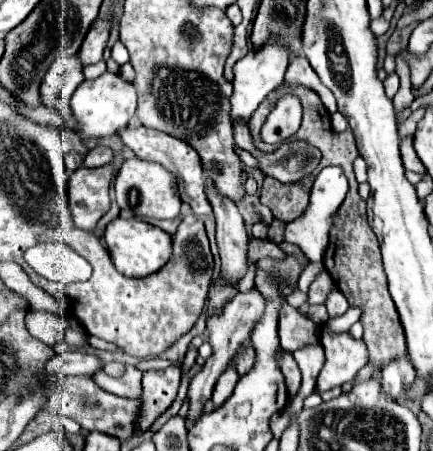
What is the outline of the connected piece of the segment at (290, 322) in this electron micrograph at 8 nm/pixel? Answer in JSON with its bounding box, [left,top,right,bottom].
[278,304,320,352]

